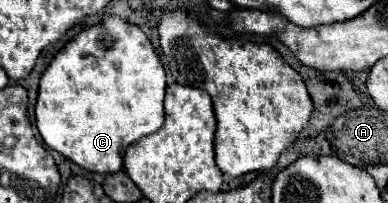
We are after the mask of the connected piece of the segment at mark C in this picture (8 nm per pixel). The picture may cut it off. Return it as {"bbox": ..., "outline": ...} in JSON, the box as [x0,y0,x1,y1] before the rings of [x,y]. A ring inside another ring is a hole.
{"bbox":[36,16,166,174],"outline":[[[118,16],[82,30],[70,40],[48,64],[40,78],[36,126],[46,146],[76,162],[80,168],[98,174],[114,174],[124,166],[128,146],[156,132],[164,122],[164,88],[166,74],[148,36]]]}

